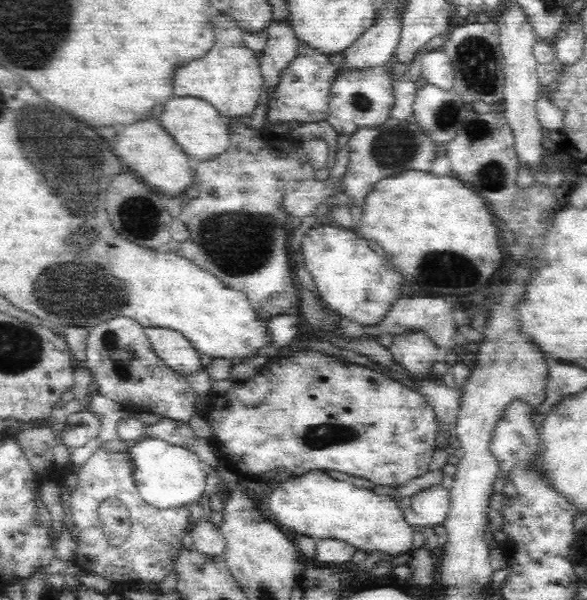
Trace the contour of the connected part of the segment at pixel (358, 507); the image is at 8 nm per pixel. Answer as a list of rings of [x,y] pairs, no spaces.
[[[304,471],[283,475],[267,495],[265,519],[315,539],[334,539],[352,543],[365,551],[380,550],[393,556],[410,554],[413,530],[402,520],[403,504],[393,494],[357,487],[334,479],[323,471]]]

